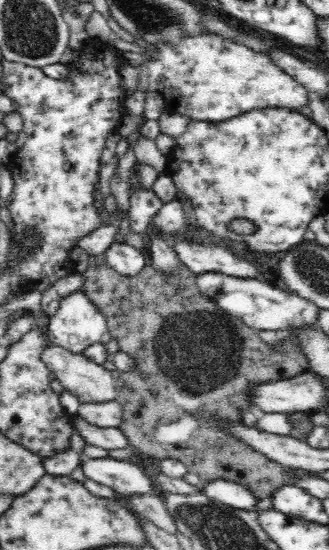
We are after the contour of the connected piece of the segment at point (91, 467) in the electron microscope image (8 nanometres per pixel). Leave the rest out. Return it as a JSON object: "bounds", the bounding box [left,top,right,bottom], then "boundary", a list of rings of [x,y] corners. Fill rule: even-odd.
{"bounds":[83,458,154,498],"boundary":[[[110,458],[83,459],[86,477],[109,486],[115,493],[126,498],[154,496],[154,480],[148,478],[140,466]]]}

